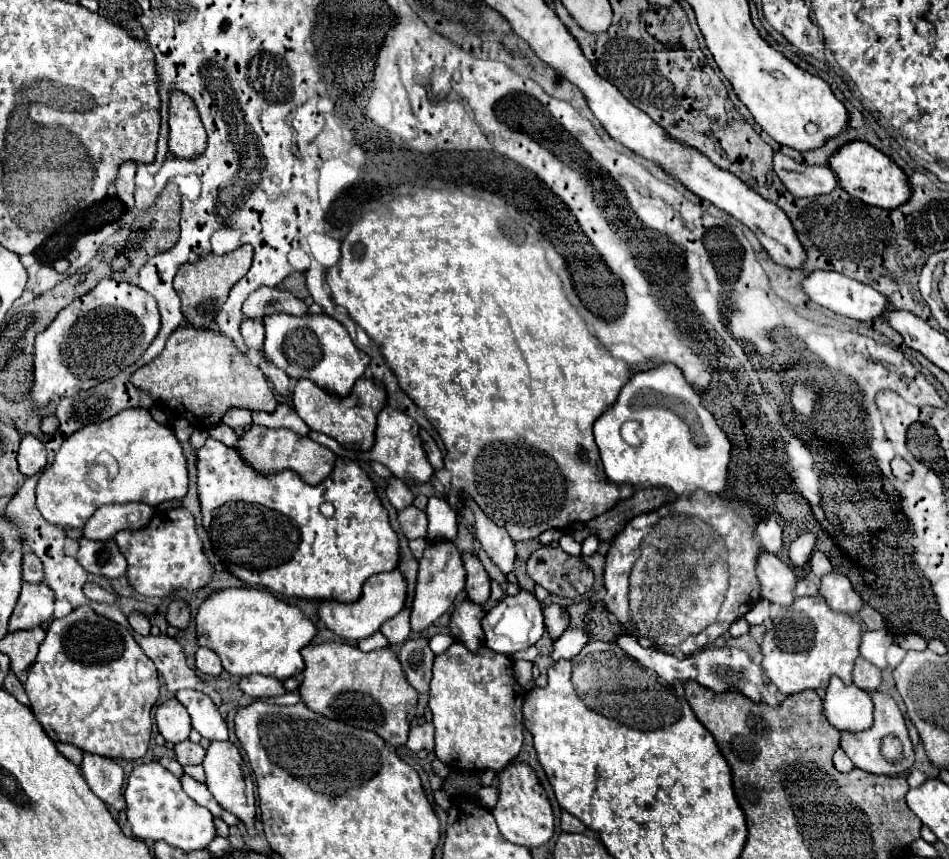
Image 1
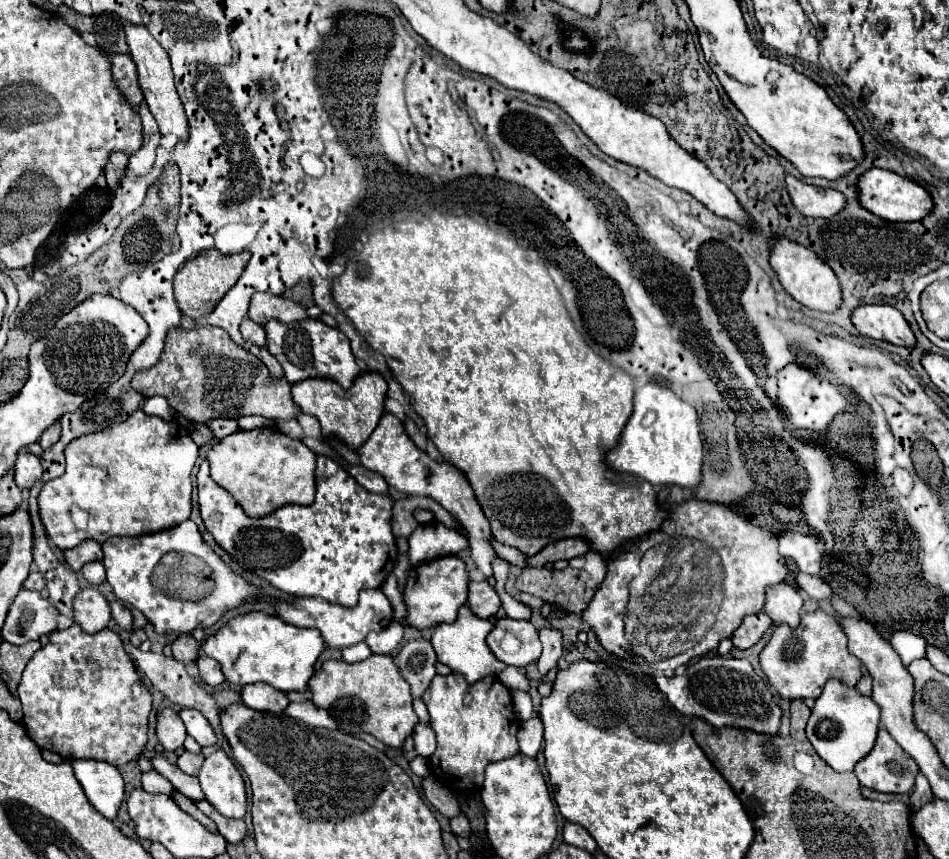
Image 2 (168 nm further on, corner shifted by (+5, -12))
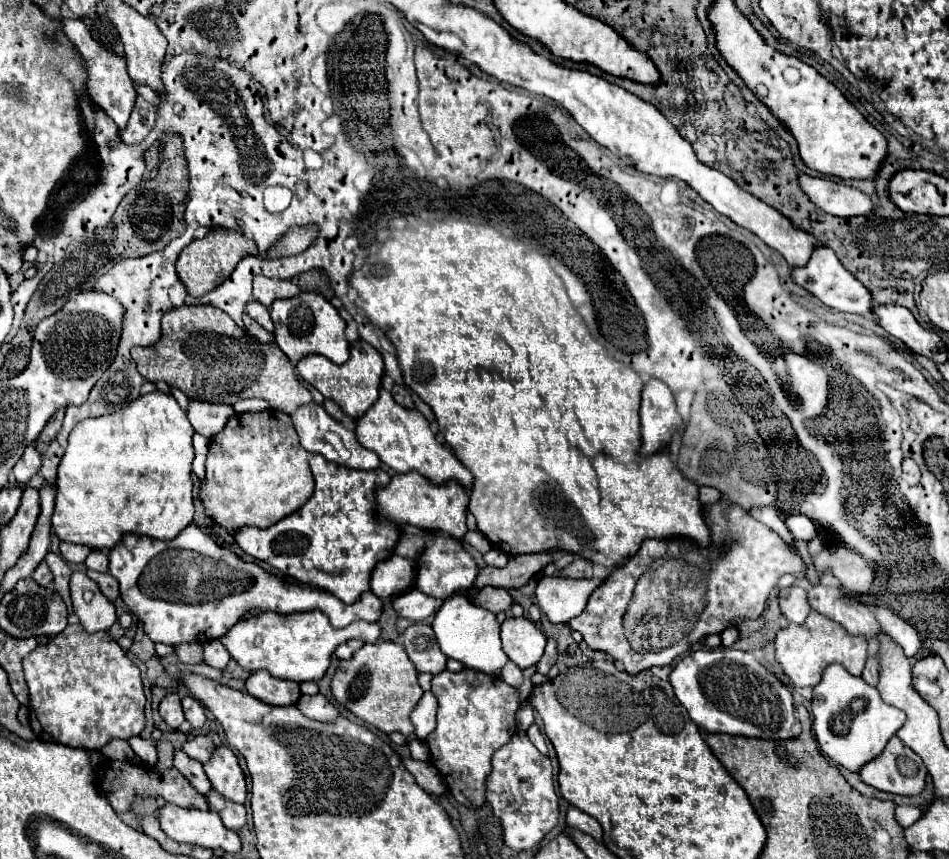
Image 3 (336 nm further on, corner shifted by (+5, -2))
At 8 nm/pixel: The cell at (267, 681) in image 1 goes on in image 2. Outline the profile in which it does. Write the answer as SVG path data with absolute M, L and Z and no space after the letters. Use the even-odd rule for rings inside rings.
M263 682L243 686L241 698L245 706L259 710L259 712L273 712L273 714L281 714L289 704L289 698L285 692L275 690Z

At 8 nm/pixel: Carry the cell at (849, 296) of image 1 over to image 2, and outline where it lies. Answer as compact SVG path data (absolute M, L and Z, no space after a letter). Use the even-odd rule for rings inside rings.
M867 304L859 306L851 316L855 328L859 334L875 340L885 340L895 346L915 348L917 338L909 326L909 322L903 318L903 314L891 306L881 304Z

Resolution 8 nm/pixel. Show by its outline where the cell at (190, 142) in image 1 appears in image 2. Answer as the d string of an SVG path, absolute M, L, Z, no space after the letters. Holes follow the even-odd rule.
M127 24L125 26L125 40L129 46L129 56L133 58L137 66L137 76L139 76L139 86L143 90L145 102L155 116L161 134L175 134L177 138L187 136L187 116L183 112L183 104L179 100L179 94L173 84L173 70L167 52L153 40L153 36L143 28L143 24Z

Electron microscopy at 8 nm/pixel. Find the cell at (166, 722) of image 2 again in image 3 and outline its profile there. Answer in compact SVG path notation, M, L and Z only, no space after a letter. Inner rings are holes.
M167 694L159 704L159 714L167 722L167 726L177 730L185 722L185 716L181 710L181 696L179 694Z

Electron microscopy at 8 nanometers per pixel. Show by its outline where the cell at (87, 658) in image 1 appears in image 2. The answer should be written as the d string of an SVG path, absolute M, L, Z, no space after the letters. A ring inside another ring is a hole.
M79 624L67 630L55 630L49 642L33 654L23 670L19 684L19 700L23 704L23 724L29 738L43 750L57 752L65 760L91 758L115 766L135 760L147 744L147 716L151 712L151 696L143 686L129 654L123 650L119 634L105 630L95 636L85 636Z

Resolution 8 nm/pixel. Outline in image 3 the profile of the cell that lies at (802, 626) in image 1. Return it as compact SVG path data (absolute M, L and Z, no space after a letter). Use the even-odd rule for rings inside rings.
M811 610L805 624L789 624L787 628L781 628L773 640L775 646L775 658L781 664L785 676L799 686L799 688L815 688L821 682L821 674L829 664L841 664L845 666L853 676L859 676L865 660L867 660L867 640L855 638L843 630L837 622L831 618Z

